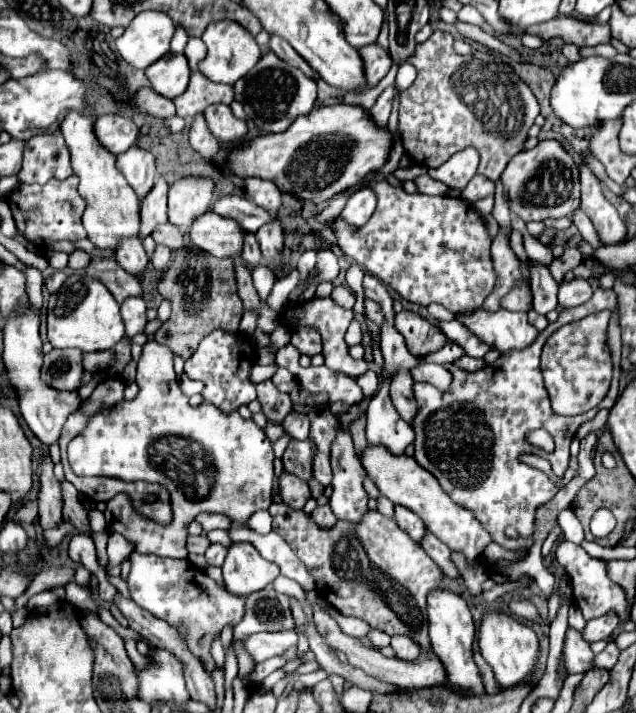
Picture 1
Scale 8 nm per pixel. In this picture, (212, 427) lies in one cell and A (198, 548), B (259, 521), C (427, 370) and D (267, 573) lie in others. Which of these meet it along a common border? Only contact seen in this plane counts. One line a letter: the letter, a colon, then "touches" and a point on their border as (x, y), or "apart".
A: touches (185, 546)
B: touches (253, 528)
C: apart
D: touches (260, 554)

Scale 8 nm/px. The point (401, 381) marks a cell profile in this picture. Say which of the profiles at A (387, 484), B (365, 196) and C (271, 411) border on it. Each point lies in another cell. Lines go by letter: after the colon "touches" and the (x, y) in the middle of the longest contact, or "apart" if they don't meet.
A: apart
B: apart
C: apart

